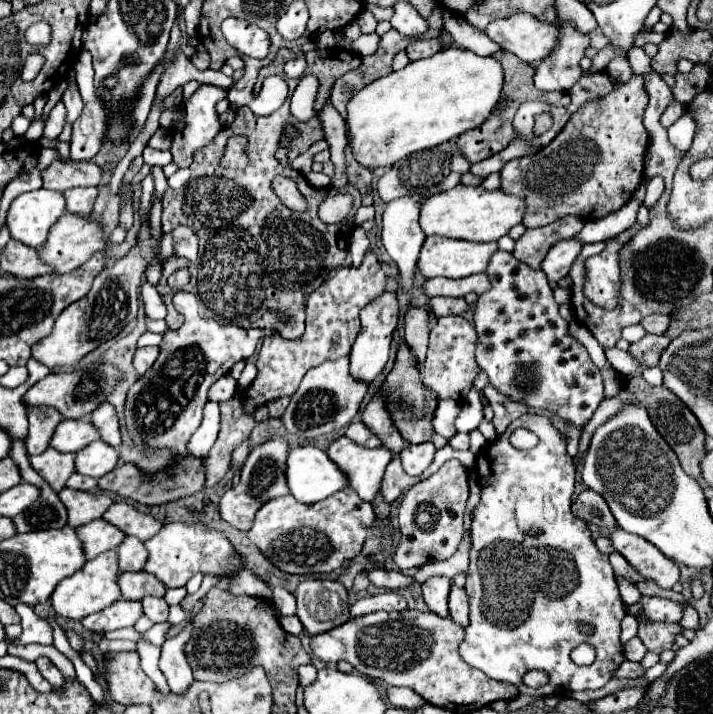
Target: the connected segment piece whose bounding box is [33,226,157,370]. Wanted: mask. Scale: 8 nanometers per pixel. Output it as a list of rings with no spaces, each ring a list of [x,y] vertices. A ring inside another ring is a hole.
[[[143,226],[137,236],[137,246],[125,258],[103,268],[103,272],[95,278],[89,294],[85,298],[77,300],[75,304],[71,304],[69,308],[65,308],[57,316],[51,336],[45,336],[43,340],[39,340],[35,344],[33,358],[51,370],[63,368],[63,366],[73,366],[81,358],[85,358],[89,352],[93,352],[97,346],[101,346],[103,342],[117,336],[131,320],[135,320],[137,308],[139,308],[139,304],[137,304],[139,288],[145,278],[145,270],[151,264],[155,246],[157,246],[157,242],[151,238],[151,226]]]

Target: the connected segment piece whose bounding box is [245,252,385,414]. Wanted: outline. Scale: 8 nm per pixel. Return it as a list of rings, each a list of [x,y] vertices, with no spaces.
[[[373,252],[365,254],[365,260],[359,268],[339,268],[329,276],[307,300],[307,328],[305,334],[297,340],[285,340],[281,334],[265,336],[259,356],[257,356],[257,378],[245,390],[245,408],[255,412],[259,406],[273,402],[283,396],[295,394],[301,378],[309,368],[323,364],[325,360],[337,360],[347,356],[359,330],[359,310],[385,292],[385,272],[381,262]]]

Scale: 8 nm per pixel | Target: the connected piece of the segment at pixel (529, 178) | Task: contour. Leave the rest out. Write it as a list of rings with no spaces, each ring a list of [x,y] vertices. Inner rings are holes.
[[[635,74],[631,82],[575,112],[561,134],[543,150],[509,160],[499,172],[501,190],[523,196],[527,204],[523,224],[527,228],[547,226],[569,214],[583,220],[597,220],[619,210],[643,182],[649,144],[647,130],[643,128],[645,108],[647,92],[643,88],[643,78]],[[591,174],[595,174],[595,180]]]

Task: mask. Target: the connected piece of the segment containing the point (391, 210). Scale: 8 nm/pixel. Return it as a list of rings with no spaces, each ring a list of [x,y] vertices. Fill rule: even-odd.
[[[451,172],[441,184],[429,188],[427,192],[421,192],[421,196],[403,196],[403,198],[395,198],[387,204],[385,212],[383,212],[383,232],[381,232],[381,238],[383,238],[383,246],[385,250],[389,252],[389,256],[397,262],[399,266],[399,284],[403,290],[409,290],[413,286],[413,274],[415,274],[415,264],[417,264],[417,258],[419,258],[419,252],[421,252],[421,246],[423,246],[423,240],[425,240],[425,234],[419,226],[419,212],[421,212],[421,200],[423,198],[429,198],[431,194],[439,194],[439,192],[445,192],[445,190],[451,190],[453,186],[459,184],[459,178],[461,174],[457,172]]]

